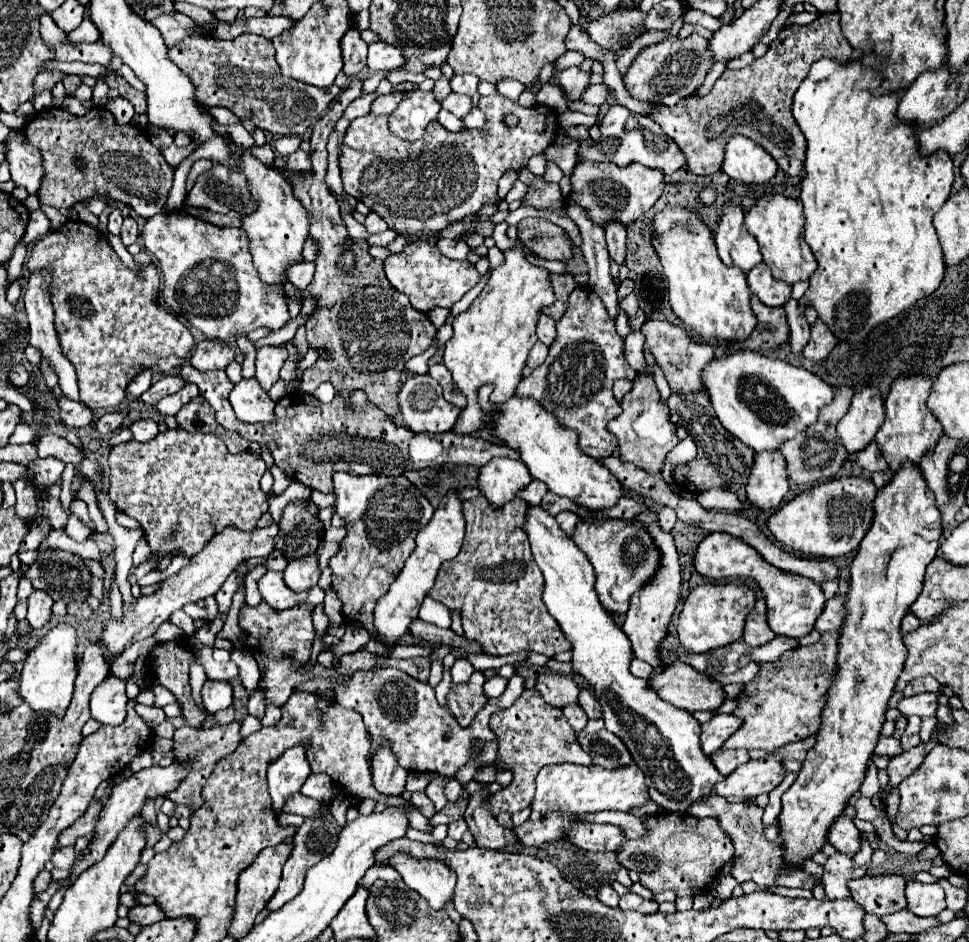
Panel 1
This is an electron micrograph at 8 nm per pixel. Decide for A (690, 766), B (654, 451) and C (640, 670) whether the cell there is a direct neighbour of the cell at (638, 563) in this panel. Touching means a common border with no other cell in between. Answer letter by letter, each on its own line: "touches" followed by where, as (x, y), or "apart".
A: touches (595, 579)
B: apart
C: apart

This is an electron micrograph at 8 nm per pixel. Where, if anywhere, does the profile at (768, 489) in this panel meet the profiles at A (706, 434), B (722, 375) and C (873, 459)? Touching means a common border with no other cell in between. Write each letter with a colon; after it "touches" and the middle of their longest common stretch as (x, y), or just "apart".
A: touches (748, 478)
B: touches (766, 450)
C: apart

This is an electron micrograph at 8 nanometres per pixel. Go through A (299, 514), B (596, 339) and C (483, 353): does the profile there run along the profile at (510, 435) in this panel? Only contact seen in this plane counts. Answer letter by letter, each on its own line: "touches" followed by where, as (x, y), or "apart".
A: apart
B: touches (559, 423)
C: touches (489, 400)

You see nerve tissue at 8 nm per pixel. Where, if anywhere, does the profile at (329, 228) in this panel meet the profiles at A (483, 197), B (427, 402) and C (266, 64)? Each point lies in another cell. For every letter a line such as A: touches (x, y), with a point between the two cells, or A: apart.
A: touches (400, 291)
B: touches (397, 398)
C: touches (327, 109)

